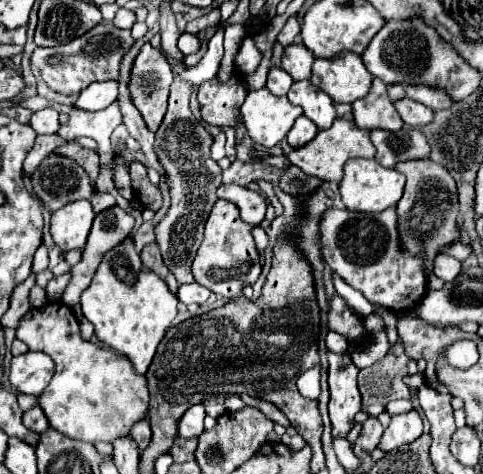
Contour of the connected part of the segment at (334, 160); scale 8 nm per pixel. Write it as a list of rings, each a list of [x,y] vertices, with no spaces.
[[[336,118],[328,130],[320,130],[314,140],[310,140],[306,146],[294,148],[286,158],[290,164],[298,166],[308,176],[316,176],[316,178],[326,180],[326,182],[340,182],[342,168],[344,168],[346,160],[350,160],[350,158],[374,158],[374,154],[376,152],[374,152],[374,144],[370,142],[368,130],[358,128],[350,120]]]

